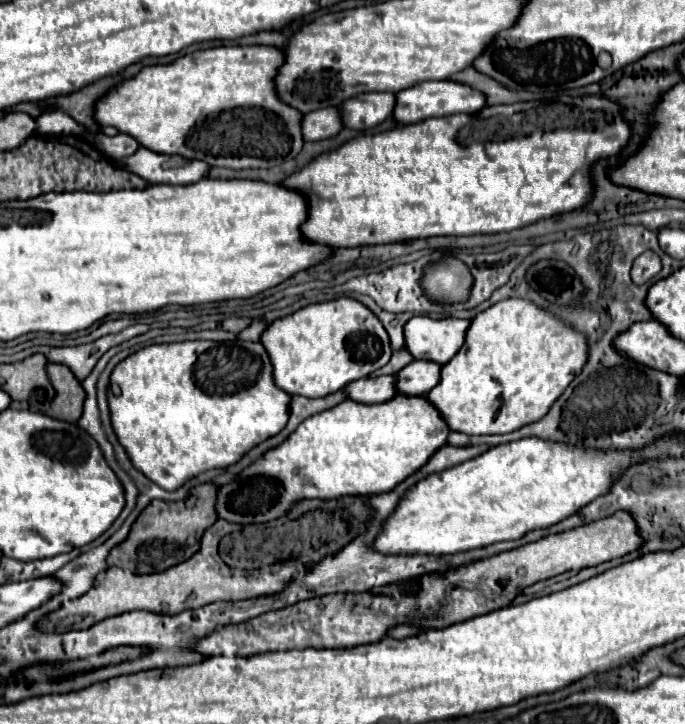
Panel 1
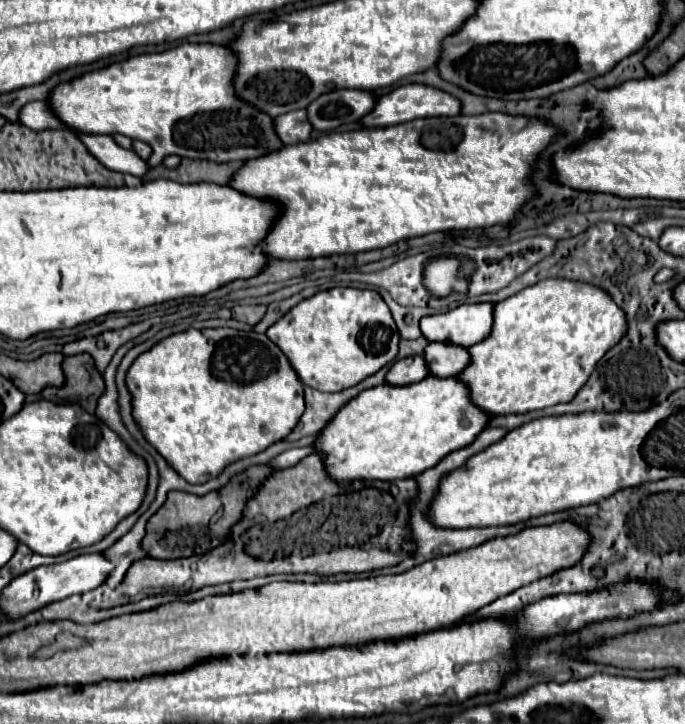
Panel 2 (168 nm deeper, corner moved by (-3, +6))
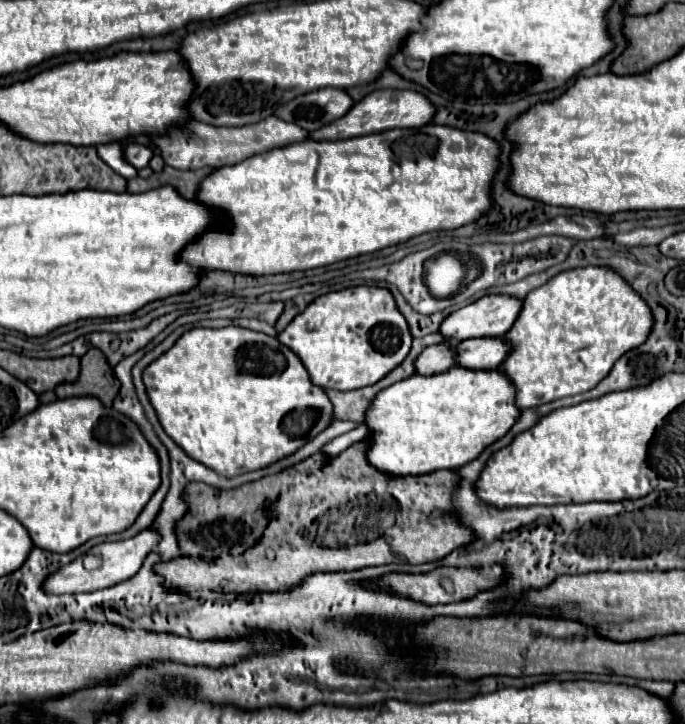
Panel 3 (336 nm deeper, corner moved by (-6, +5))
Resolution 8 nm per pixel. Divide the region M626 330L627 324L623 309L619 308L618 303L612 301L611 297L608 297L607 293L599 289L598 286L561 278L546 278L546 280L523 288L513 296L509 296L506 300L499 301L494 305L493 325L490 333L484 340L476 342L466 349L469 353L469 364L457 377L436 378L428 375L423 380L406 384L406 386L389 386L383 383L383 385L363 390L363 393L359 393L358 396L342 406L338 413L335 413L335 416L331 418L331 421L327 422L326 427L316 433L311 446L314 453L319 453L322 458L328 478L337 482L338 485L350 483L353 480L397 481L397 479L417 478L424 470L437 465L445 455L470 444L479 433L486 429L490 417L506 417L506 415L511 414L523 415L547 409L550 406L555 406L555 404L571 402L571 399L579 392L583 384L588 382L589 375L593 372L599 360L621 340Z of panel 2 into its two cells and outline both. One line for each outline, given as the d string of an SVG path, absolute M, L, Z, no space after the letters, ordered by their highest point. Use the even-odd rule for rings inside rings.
M546 278L523 288L493 308L493 325L481 342L467 348L469 364L456 377L469 389L471 403L490 417L528 414L571 402L605 353L615 346L627 330L625 313L598 286L586 282Z
M426 376L419 382L406 386L387 384L363 390L347 402L327 422L326 427L316 433L312 443L314 453L322 458L324 470L338 485L353 480L397 481L418 477L421 472L433 468L445 455L464 448L479 433L486 429L490 415L479 411L469 398L469 389L456 377L436 378Z

